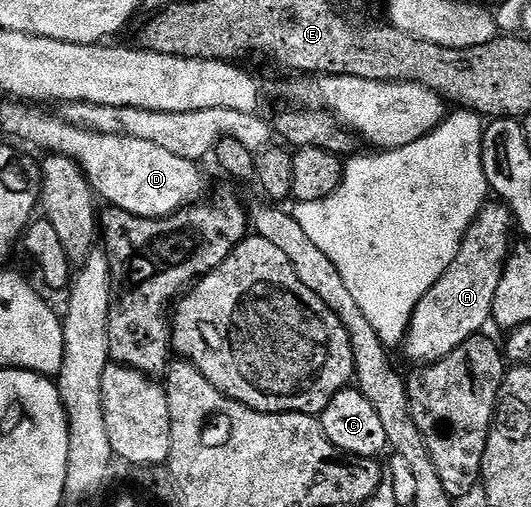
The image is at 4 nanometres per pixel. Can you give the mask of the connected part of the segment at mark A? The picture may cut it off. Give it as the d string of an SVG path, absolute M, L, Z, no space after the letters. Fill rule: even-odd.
M500 201L486 202L475 221L467 229L455 261L447 265L443 277L427 289L427 293L413 310L409 329L403 339L405 355L413 365L434 363L447 353L459 349L473 335L482 334L485 322L490 322L493 314L493 298L501 271L511 250L509 230L512 232L515 220L509 214L508 207Z

